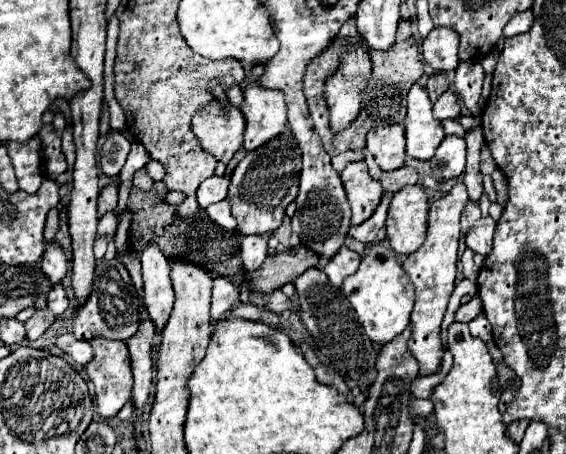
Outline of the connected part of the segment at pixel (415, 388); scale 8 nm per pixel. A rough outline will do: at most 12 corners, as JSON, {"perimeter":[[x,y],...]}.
{"perimeter":[[445,352],[441,372],[411,382],[415,398],[431,398],[453,366],[451,352]]}

